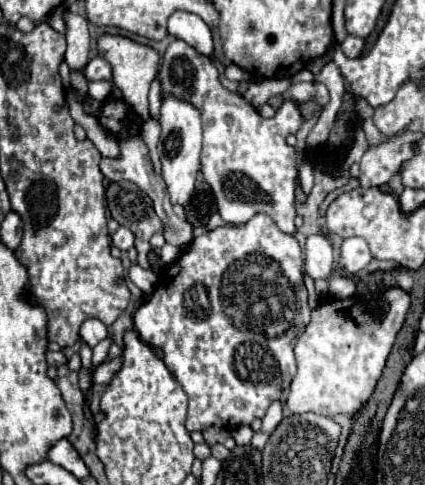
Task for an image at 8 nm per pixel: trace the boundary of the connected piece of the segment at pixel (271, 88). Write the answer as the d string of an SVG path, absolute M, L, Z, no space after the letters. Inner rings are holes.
M283 77L283 79L267 79L267 81L261 81L261 83L249 85L249 89L247 89L247 93L243 97L251 105L259 107L259 105L267 103L269 97L281 95L289 85L291 85L291 79L289 77Z

